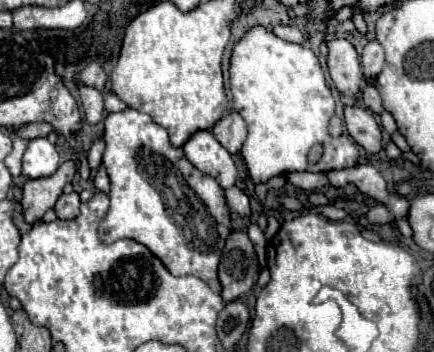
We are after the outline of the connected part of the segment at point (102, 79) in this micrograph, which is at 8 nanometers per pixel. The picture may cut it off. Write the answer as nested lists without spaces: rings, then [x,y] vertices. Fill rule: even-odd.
[[[91,60],[81,72],[75,74],[75,82],[81,86],[97,88],[101,92],[101,90],[105,90],[105,84],[107,84],[107,72],[97,60]]]

